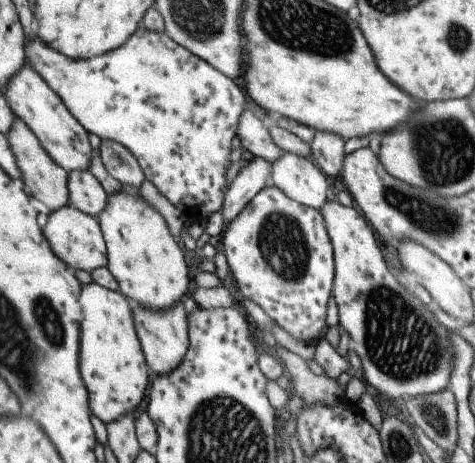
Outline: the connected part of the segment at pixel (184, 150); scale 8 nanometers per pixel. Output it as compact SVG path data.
M144 25L125 43L126 47L94 59L72 59L47 44L36 31L35 34L25 41L28 63L57 91L90 133L130 148L147 179L156 184L190 223L206 223L212 213L223 207L230 139L246 105L244 93L229 76L178 45L167 32L153 32Z

